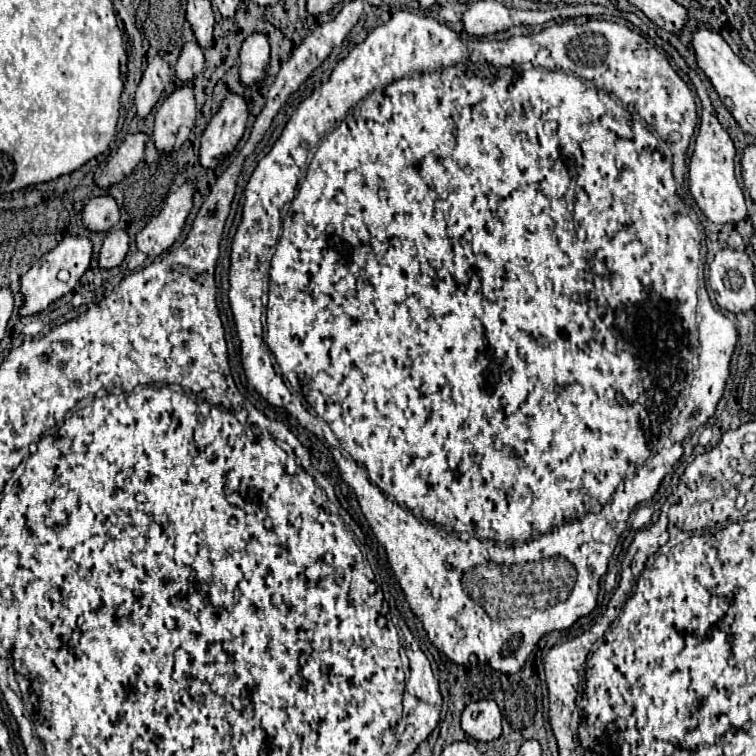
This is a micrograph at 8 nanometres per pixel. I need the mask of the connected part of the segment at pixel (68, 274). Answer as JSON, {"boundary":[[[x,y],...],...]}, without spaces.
{"boundary":[[[65,236],[51,252],[41,256],[39,262],[25,276],[21,276],[21,292],[25,294],[25,304],[19,312],[23,316],[37,314],[37,312],[45,310],[53,300],[67,294],[77,284],[77,280],[83,276],[83,272],[89,268],[91,254],[93,254],[93,244],[89,238]]]}

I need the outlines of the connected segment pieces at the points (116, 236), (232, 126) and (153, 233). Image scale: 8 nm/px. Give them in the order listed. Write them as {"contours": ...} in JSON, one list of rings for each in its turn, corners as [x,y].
{"contours":[[[[113,228],[107,232],[107,238],[103,242],[101,254],[99,254],[99,266],[101,268],[115,268],[123,262],[125,254],[129,250],[129,234],[125,228]]],[[[229,94],[219,112],[207,124],[201,138],[201,164],[205,168],[219,166],[241,140],[249,118],[249,106],[243,94]]],[[[193,180],[185,182],[175,194],[169,194],[161,212],[137,234],[135,242],[147,256],[159,256],[173,246],[173,242],[183,232],[185,220],[193,208],[193,194],[197,184]]]]}

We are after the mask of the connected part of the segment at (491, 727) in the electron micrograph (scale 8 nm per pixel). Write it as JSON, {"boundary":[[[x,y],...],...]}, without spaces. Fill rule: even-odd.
{"boundary":[[[479,700],[465,706],[461,716],[461,728],[467,736],[489,742],[501,736],[501,714],[493,700]]]}

